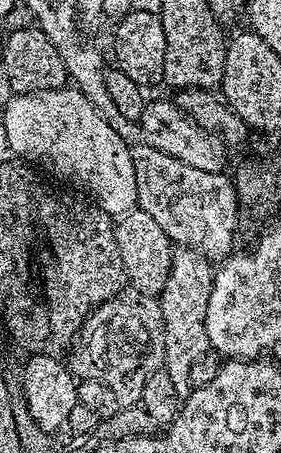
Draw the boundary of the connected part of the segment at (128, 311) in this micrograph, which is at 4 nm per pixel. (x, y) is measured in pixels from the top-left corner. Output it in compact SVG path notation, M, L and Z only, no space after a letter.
M123 289L93 308L68 352L70 372L79 380L95 379L108 385L116 393L119 408L141 404L148 377L163 370L165 361L162 304L155 296L133 289Z

